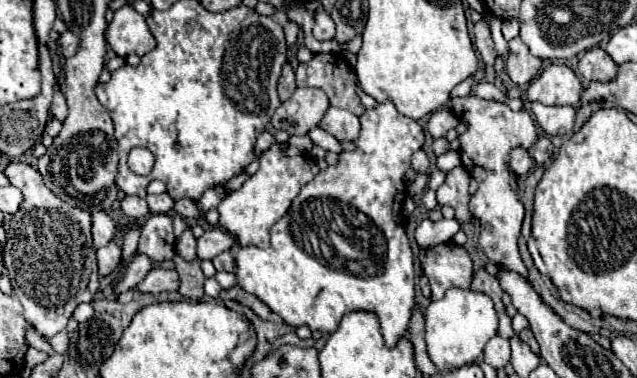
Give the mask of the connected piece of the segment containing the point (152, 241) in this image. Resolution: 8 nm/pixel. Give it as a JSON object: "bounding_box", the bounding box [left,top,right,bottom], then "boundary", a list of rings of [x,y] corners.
{"bounding_box":[139,213,173,263],"boundary":[[[167,213],[151,215],[145,225],[141,227],[141,239],[139,239],[139,253],[149,255],[155,263],[163,259],[173,259],[173,219]]]}

